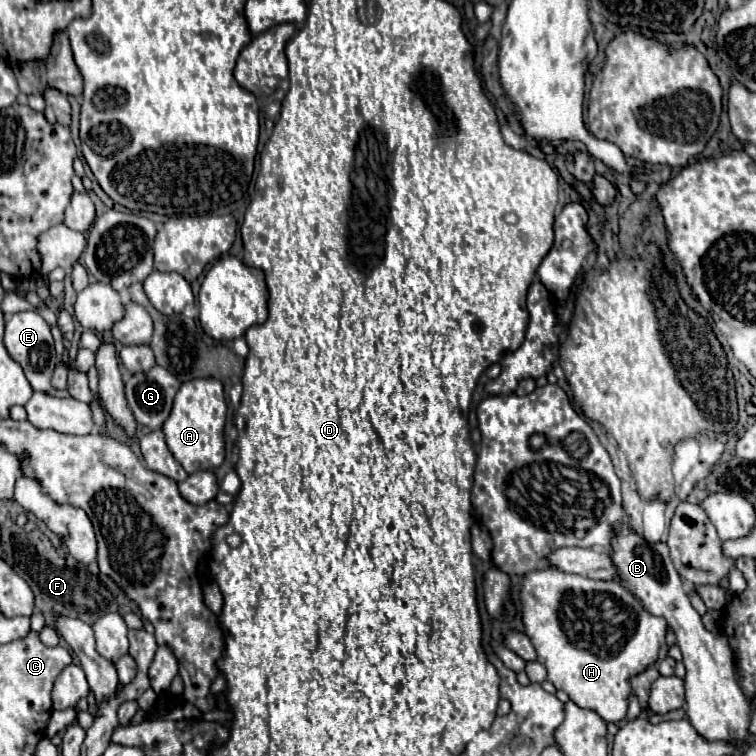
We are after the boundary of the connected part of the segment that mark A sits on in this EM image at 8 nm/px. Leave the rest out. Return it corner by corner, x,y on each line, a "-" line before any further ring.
197,378
197,380
185,382
179,388
175,402
173,402
171,416
163,424
163,432
165,432
169,450
189,474
197,470
213,470
223,464
225,460
225,440
223,440
225,416
227,416
227,402
225,402
223,384
219,380

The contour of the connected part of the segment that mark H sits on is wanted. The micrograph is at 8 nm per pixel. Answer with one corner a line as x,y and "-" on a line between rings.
545,568
545,570
533,570
529,574
523,576
521,580
521,620
523,620
523,630
529,636
529,640
533,642
535,650
537,650
537,662
541,662
547,668
547,680
557,688
563,690
575,704
579,704
581,708
591,708
597,710
597,714
605,720
605,722
621,722
625,718
627,712
627,702
629,702
629,694
633,692
629,686
629,678
643,672
647,666
655,664
657,660
657,652
661,648
661,642
665,640
665,632
667,632
667,622
663,618
657,618
653,614
649,614
647,610
643,610
643,606
639,604
639,600
635,596
631,596
625,586
621,586
615,580
591,580
591,578
583,578
579,574
567,574
561,572
557,568

